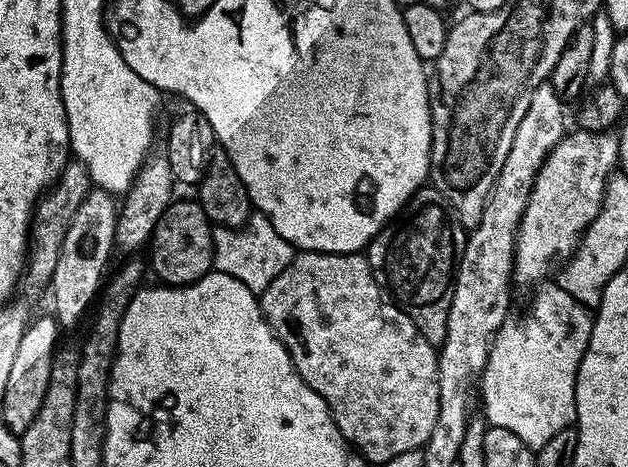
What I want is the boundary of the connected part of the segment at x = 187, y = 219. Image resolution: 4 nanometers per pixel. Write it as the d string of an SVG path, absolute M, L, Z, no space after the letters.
M174 199L173 203L163 210L159 222L153 231L153 238L147 245L147 264L165 286L194 284L199 278L214 271L213 234L214 225L209 223L203 206L196 199Z

